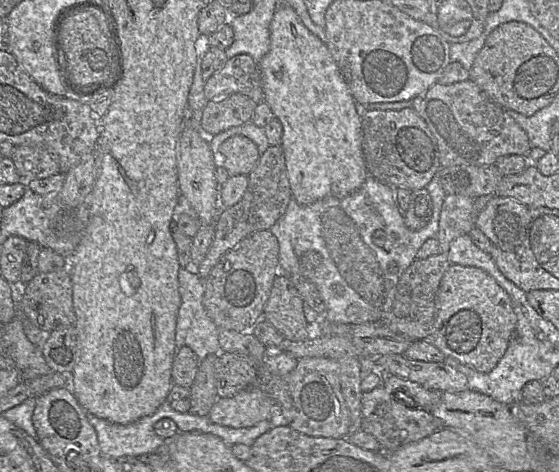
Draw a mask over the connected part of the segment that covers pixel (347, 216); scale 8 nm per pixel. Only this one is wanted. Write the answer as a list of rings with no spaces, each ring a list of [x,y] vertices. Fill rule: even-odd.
[[[436,174],[425,187],[432,201],[432,215],[429,222],[420,230],[412,231],[404,223],[403,213],[399,210],[394,199],[394,189],[375,178],[368,176],[362,187],[353,194],[344,198],[325,197],[309,205],[300,205],[294,198],[291,198],[283,216],[270,228],[270,232],[277,238],[279,244],[279,271],[291,276],[296,273],[299,266],[299,259],[306,251],[316,251],[320,255],[320,265],[313,271],[312,282],[325,302],[325,312],[321,320],[327,322],[344,324],[362,324],[378,322],[390,311],[398,281],[407,267],[416,259],[416,254],[423,243],[429,238],[436,238],[440,212],[446,196],[438,175]]]

